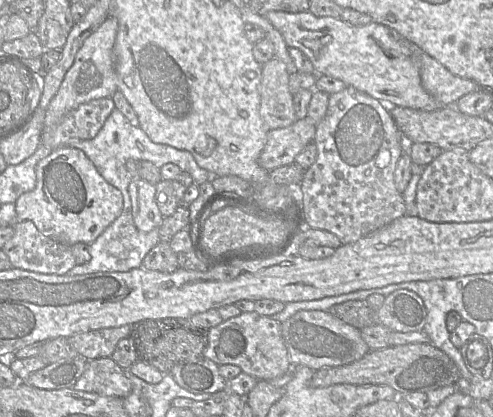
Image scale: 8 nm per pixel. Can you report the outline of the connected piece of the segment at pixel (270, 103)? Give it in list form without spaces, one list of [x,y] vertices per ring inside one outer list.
[[[276,57],[262,64],[260,114],[268,130],[286,128],[297,121],[289,76],[285,63]]]

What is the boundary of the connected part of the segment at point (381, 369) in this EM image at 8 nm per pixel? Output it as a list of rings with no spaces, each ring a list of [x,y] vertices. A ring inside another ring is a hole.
[[[431,342],[410,343],[370,350],[361,359],[349,364],[324,367],[315,371],[311,380],[313,387],[328,387],[336,384],[388,385],[398,393],[428,393],[443,386],[455,384],[461,375],[455,362]]]

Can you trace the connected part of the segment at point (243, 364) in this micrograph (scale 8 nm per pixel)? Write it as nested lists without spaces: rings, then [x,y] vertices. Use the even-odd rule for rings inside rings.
[[[256,311],[242,312],[208,329],[208,345],[203,355],[218,365],[231,364],[258,380],[271,380],[291,373],[292,363],[282,337],[282,323]]]

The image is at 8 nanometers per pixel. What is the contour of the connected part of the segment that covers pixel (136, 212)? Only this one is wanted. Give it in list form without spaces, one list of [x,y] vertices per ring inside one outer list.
[[[138,178],[128,187],[132,204],[132,216],[137,230],[149,232],[160,226],[163,221],[155,199],[156,185]]]

